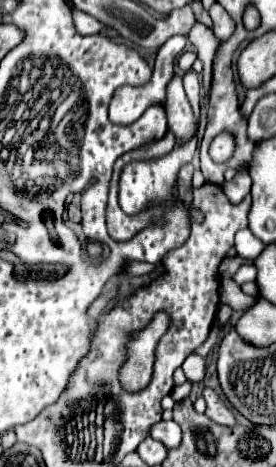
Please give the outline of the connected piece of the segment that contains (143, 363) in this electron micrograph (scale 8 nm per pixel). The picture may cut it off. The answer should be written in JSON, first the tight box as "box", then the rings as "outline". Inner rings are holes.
{"box":[120,313,168,391],"outline":[[[158,313],[158,317],[154,317],[154,321],[142,333],[138,333],[134,341],[128,345],[128,361],[120,369],[120,381],[124,389],[138,391],[150,383],[154,345],[166,331],[166,325],[168,325],[166,313]]]}

